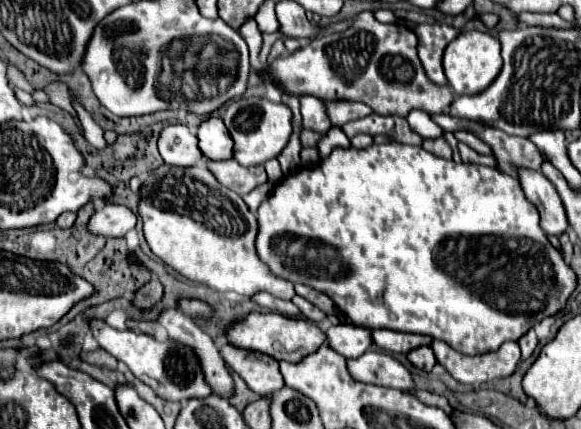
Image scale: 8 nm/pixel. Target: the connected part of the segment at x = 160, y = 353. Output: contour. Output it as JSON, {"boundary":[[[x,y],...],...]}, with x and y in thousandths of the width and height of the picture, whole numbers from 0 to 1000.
{"boundary":[[[157,744],[153,767],[167,800],[191,823],[201,841],[212,841],[236,883],[260,897],[263,911],[287,935],[322,935],[322,930],[349,930],[363,921],[360,893],[346,869],[346,851],[339,851],[339,828],[318,804],[305,804],[305,795],[270,795],[253,776],[232,776],[229,767],[194,767],[177,744]]]}

